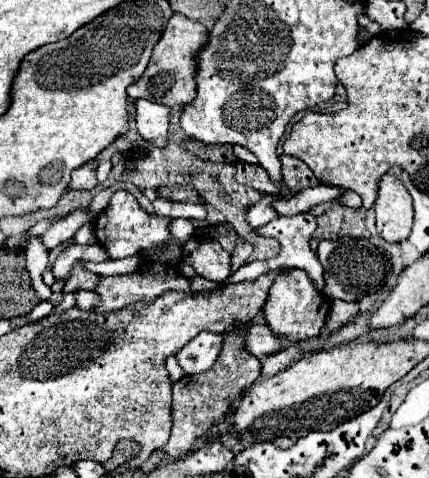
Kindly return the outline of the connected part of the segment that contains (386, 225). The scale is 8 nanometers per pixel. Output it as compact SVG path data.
M385 174L381 178L373 208L377 212L377 234L385 242L399 244L407 240L413 226L413 204L397 176Z

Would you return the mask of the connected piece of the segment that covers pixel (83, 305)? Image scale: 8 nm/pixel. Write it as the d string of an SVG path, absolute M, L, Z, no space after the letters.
M81 290L81 292L79 292L79 298L77 298L77 306L79 306L81 310L93 308L97 302L99 302L99 296L95 296L91 290Z

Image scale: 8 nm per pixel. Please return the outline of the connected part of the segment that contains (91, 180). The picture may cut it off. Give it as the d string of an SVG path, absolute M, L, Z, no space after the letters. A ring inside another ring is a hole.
M89 160L89 164L75 168L71 172L71 184L73 190L93 190L97 186L97 160Z

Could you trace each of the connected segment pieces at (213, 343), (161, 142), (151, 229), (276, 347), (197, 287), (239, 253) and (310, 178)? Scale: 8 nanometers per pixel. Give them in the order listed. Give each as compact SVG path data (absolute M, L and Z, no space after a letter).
M201 332L199 336L195 336L185 348L181 348L177 352L177 360L181 364L181 368L187 374L199 374L205 372L213 366L219 350L223 344L223 336L221 334L213 334L213 332Z
M149 100L135 102L135 124L143 140L163 148L167 142L167 126L169 126L169 108L161 104L153 104Z
M119 190L119 192L115 192L115 196L111 196L111 204L103 212L99 212L99 216L95 218L93 232L99 240L99 244L107 250L109 260L119 260L119 258L127 258L127 256L137 256L141 252L153 250L153 248L163 248L165 242L171 238L171 230L169 230L171 222L173 222L173 218L147 214L139 206L135 196L131 196L131 192Z
M253 324L249 328L249 336L245 340L247 350L257 356L257 358L265 358L269 354L279 352L281 348L289 346L287 340L283 340L283 336L275 336L271 332L271 328L267 328L267 324Z
M193 276L193 278L189 278L189 282L191 282L191 290L193 290L193 292L205 292L205 290L215 290L215 288L219 288L217 282L209 282L209 280L201 278L201 276Z
M237 238L235 250L233 250L233 256L231 256L231 272L235 272L241 264L245 264L247 258L251 256L251 252L253 252L253 244L245 242L243 238Z
M283 154L283 178L293 192L301 192L303 188L313 188L319 184L319 180L315 182L315 174L311 172L311 168L307 168L305 162L285 154Z

